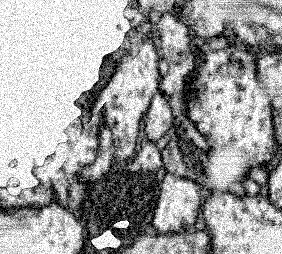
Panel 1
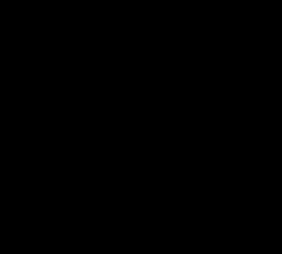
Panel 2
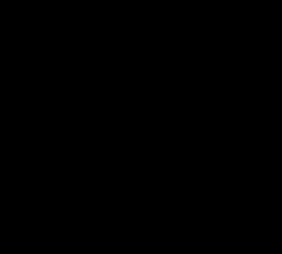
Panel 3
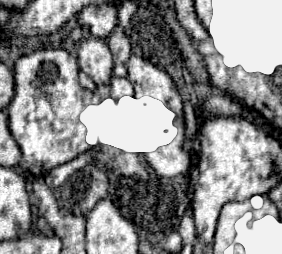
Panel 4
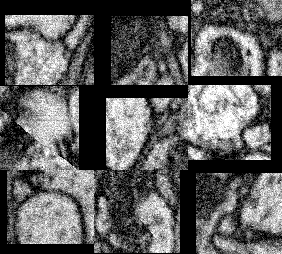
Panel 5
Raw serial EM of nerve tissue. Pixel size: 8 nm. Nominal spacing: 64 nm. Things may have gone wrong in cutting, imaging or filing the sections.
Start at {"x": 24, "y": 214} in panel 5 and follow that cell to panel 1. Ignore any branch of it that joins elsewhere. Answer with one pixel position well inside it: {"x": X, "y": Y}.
{"x": 44, "y": 242}

